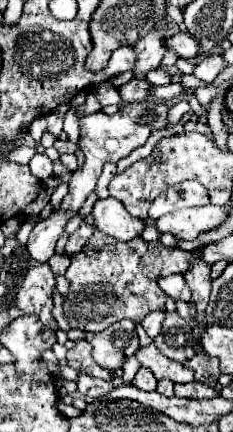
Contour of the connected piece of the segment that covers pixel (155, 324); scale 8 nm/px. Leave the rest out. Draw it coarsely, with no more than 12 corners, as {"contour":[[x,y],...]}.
{"contour":[[151,312],[141,326],[155,338],[165,320],[165,312]]}

